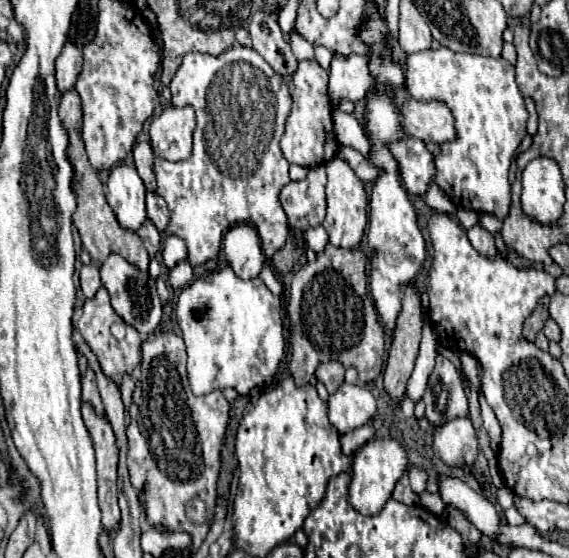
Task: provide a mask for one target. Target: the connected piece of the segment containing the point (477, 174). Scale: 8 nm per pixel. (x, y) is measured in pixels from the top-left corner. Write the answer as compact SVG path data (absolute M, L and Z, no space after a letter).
M445 46L433 50L423 50L417 54L409 54L405 60L405 80L409 94L415 100L443 100L455 118L457 138L439 146L439 154L433 158L435 178L433 182L445 192L445 196L457 206L465 210L473 210L477 214L489 212L503 220L509 212L511 202L511 184L509 184L509 166L511 158L517 152L521 140L525 138L527 110L523 96L515 84L515 68L505 58L465 54L465 52L447 52Z

